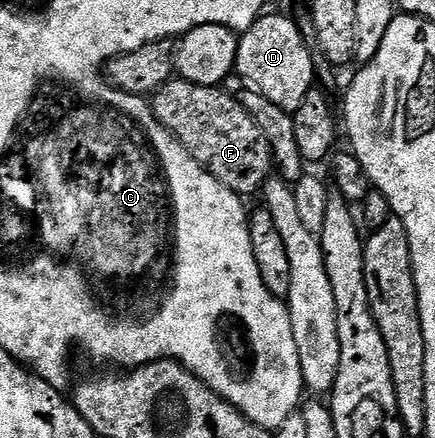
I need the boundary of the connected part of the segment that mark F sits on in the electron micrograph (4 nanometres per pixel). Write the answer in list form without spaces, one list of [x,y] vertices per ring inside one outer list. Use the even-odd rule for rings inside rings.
[[[172,78],[151,96],[153,117],[223,186],[242,198],[255,197],[274,171],[271,146],[235,97],[220,87],[208,88]]]

